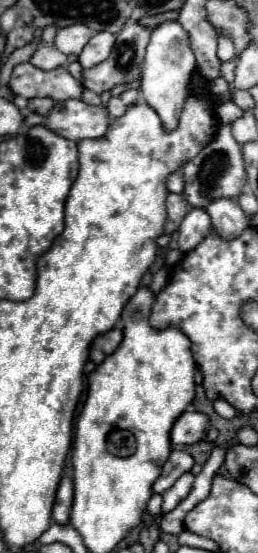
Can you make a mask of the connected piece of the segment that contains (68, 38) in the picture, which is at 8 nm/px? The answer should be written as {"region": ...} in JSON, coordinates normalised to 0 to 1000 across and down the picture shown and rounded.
{"region":[[[283,43],[283,47],[221,54],[213,83],[244,98],[306,98],[360,61],[368,58],[353,58],[353,51],[337,51],[329,43]]]}

